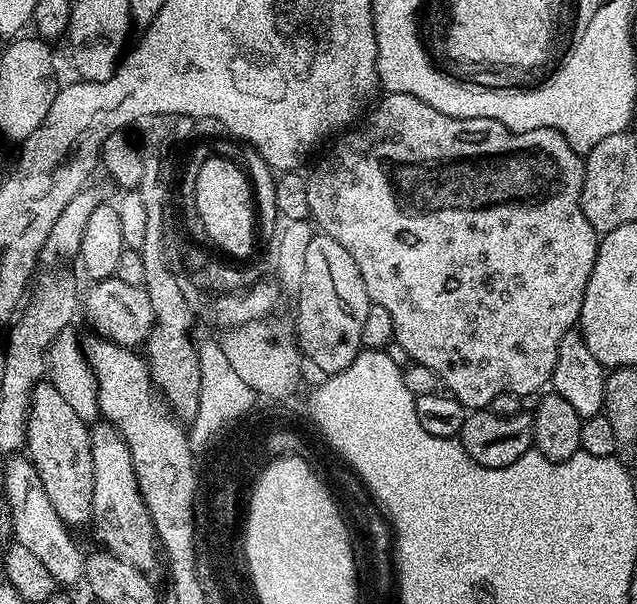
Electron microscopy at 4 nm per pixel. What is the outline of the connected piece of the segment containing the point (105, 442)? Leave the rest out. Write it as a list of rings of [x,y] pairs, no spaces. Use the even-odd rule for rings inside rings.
[[[97,424],[90,429],[91,440],[91,472],[93,487],[91,488],[92,529],[97,529],[101,542],[108,553],[119,556],[119,560],[127,560],[135,568],[153,572],[159,562],[159,543],[157,533],[153,530],[153,521],[147,512],[147,504],[139,492],[139,484],[135,476],[135,468],[131,460],[131,452],[123,440],[123,436],[108,424]]]

